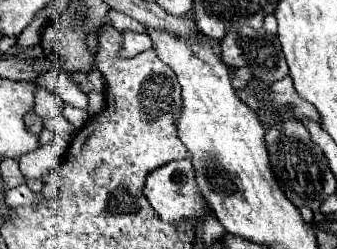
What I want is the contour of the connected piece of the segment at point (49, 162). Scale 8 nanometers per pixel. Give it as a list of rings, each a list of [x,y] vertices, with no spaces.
[[[54,137],[54,141],[50,141],[48,145],[38,147],[36,151],[24,155],[18,161],[20,171],[30,179],[42,179],[58,163],[58,159],[66,153],[66,149],[68,149],[68,143],[60,137]]]

